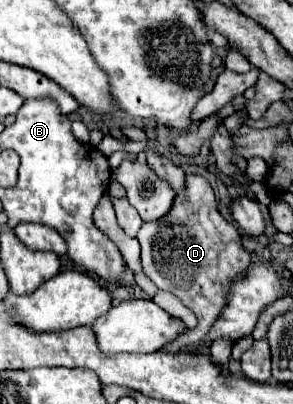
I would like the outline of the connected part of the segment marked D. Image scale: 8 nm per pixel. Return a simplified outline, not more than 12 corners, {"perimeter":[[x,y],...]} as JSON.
{"perimeter":[[207,179],[137,235],[141,265],[199,319],[163,353],[195,347],[253,253]]}

